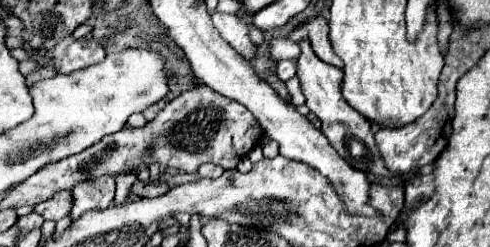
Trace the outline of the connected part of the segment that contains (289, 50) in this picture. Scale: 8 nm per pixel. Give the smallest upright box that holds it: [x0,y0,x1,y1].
[269,37,299,61]

